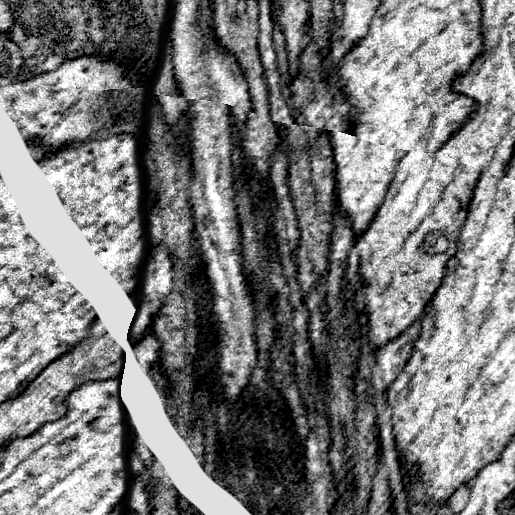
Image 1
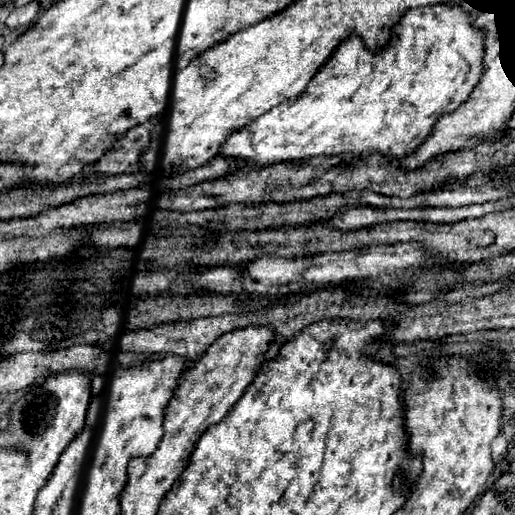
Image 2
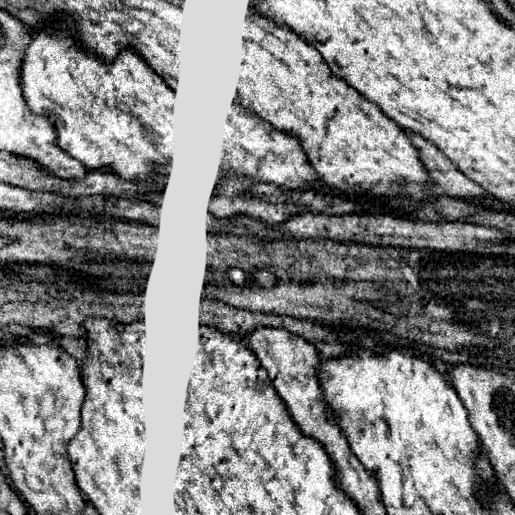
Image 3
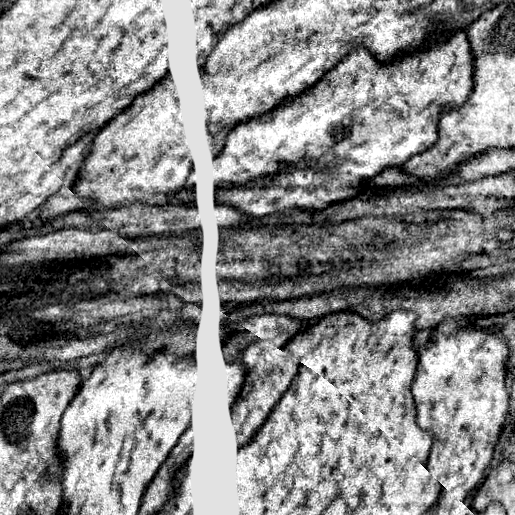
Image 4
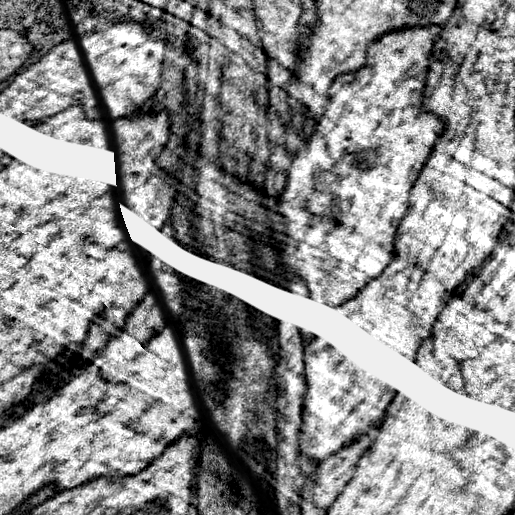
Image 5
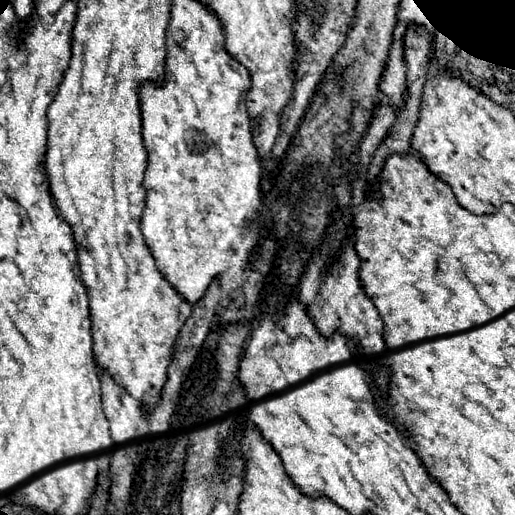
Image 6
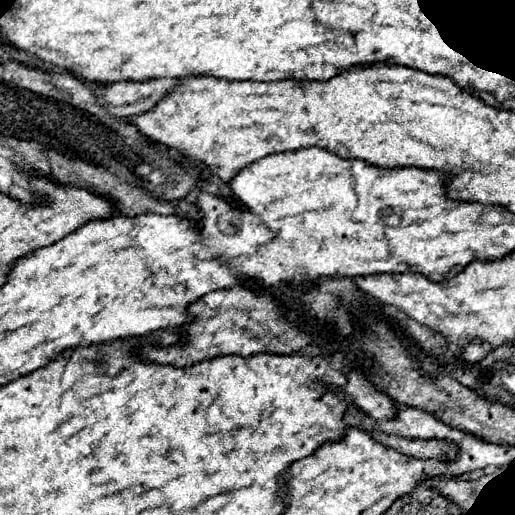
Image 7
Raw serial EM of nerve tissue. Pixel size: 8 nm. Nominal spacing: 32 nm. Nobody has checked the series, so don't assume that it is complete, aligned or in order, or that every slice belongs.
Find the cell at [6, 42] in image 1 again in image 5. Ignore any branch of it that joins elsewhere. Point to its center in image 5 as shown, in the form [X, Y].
[8, 50]

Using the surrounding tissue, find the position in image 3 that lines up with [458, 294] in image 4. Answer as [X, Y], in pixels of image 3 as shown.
[37, 300]

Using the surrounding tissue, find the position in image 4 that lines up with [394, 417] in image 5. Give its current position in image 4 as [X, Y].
[87, 126]

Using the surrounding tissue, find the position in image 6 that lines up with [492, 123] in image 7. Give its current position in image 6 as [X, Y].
[85, 59]

